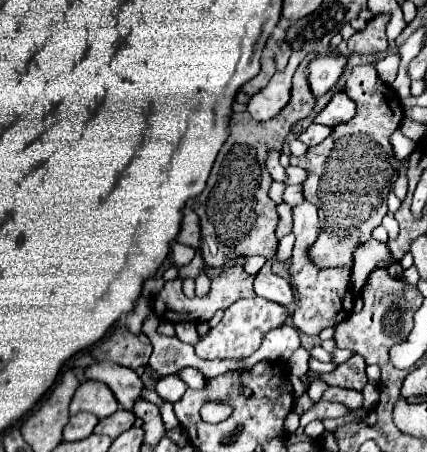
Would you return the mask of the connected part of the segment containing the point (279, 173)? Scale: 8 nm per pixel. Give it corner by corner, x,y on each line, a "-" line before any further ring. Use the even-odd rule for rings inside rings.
269,150
267,161
265,162
265,168
269,171
274,181
285,183
286,171
279,163
280,153
275,150

